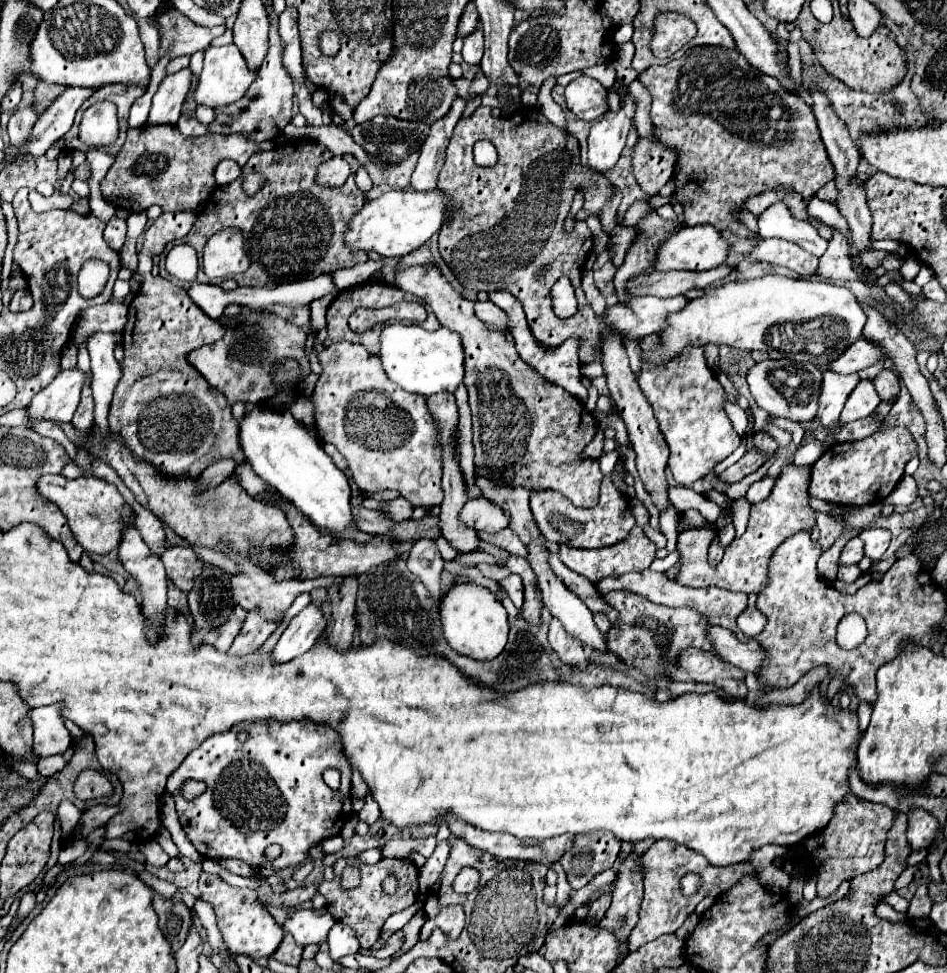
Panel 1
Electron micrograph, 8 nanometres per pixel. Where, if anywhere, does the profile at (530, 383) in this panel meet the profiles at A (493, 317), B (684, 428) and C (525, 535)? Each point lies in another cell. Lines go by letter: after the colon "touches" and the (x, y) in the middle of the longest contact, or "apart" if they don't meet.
A: touches (484, 323)
B: apart
C: touches (503, 483)

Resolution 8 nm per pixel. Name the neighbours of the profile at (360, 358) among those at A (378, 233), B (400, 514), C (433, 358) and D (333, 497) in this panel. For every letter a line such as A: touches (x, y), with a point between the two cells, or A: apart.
A: apart
B: touches (408, 500)
C: touches (395, 382)
D: touches (318, 436)

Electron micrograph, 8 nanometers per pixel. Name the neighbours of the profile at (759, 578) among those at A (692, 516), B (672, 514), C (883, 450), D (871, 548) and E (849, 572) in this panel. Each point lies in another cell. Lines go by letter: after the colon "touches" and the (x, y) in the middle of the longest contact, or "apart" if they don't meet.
A: touches (697, 527)
B: touches (677, 539)
C: touches (809, 481)
D: apart
E: apart

